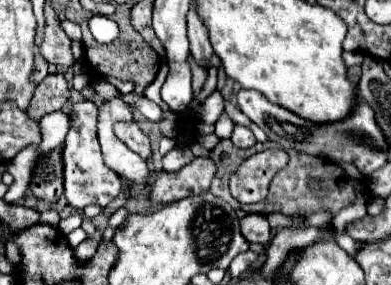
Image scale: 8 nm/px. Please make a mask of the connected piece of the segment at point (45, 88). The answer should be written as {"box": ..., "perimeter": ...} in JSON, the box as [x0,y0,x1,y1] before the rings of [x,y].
{"box":[27,71,71,121],"perimeter":[[[61,71],[47,75],[39,85],[31,99],[31,105],[27,109],[29,117],[39,121],[43,115],[59,111],[71,97],[71,89],[67,85],[67,79]]]}

